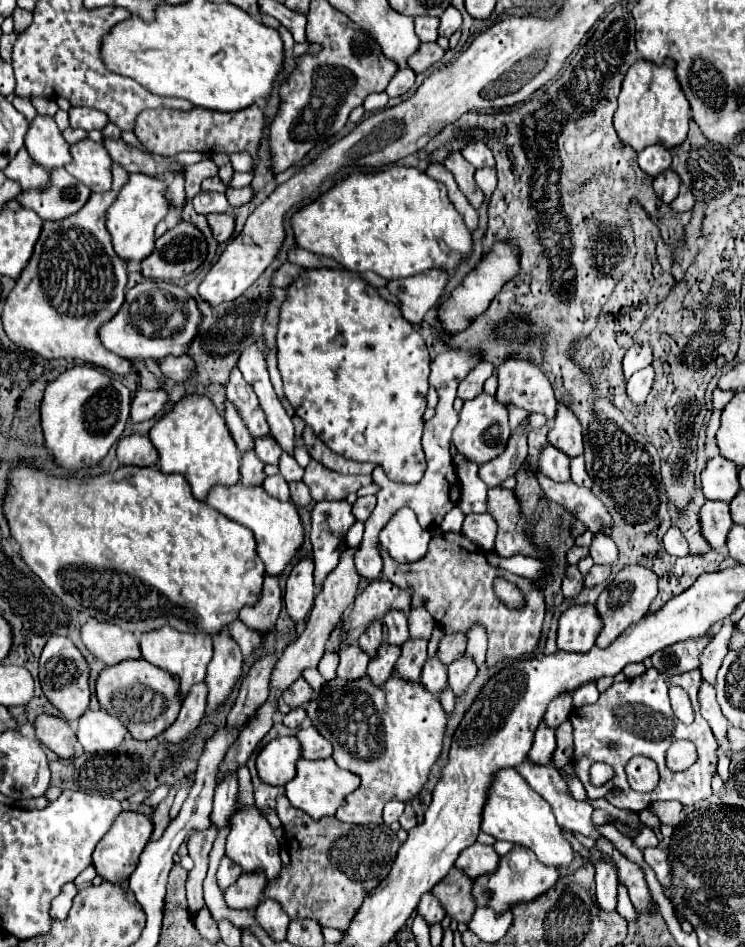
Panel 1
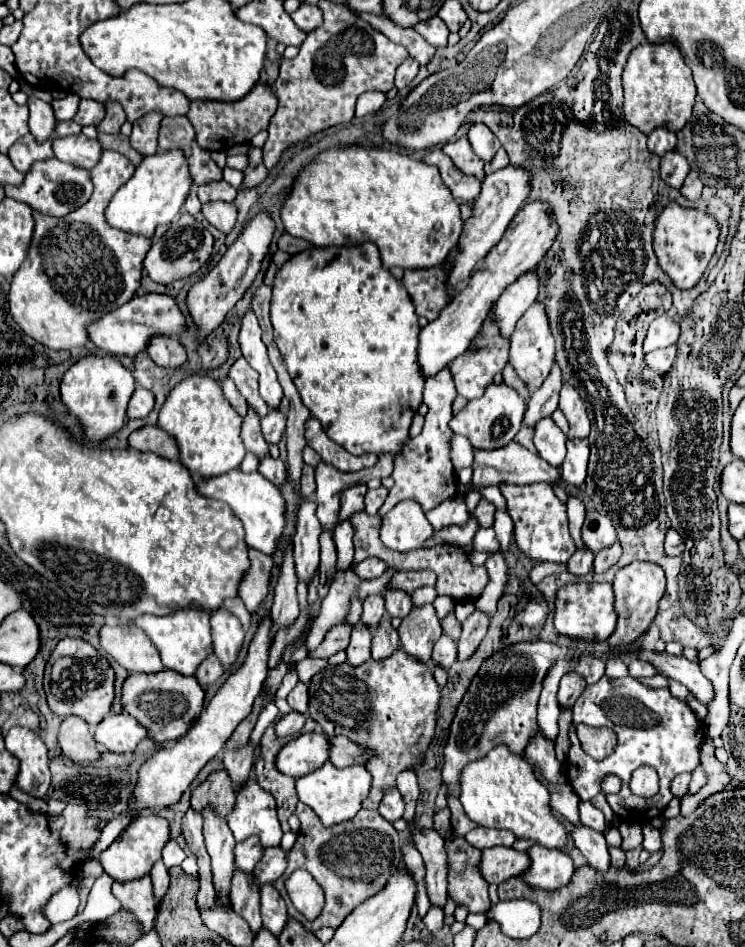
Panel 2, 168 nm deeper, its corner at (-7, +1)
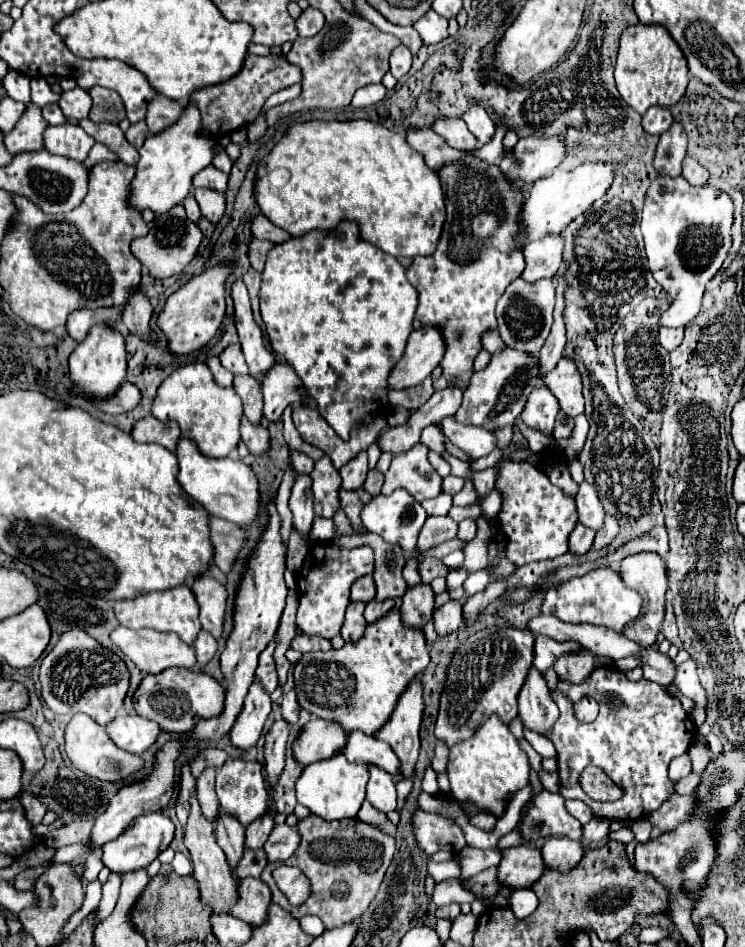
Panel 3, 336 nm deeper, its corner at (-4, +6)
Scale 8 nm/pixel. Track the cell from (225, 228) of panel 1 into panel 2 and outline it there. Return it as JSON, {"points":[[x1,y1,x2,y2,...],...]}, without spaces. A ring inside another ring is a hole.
{"points":[[214,201,214,203,202,205,202,215,206,217,206,221,210,225,214,225,218,231,222,231,224,235,228,235,234,229,234,225,236,225,238,211,236,211,234,203]]}

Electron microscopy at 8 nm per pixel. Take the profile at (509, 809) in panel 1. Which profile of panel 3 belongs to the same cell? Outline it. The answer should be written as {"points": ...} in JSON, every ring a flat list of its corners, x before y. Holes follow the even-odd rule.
{"points":[[493,714,475,730,471,738,453,744,449,750,447,774,451,794,457,800,469,800,477,806,489,808,493,814,501,814,505,810,503,798,509,792,517,792,529,784,529,758,501,718]]}

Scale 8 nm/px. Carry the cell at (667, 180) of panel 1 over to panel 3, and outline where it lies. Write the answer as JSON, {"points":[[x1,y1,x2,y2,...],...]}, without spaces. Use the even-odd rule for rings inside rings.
{"points":[[673,120,673,126,661,134,661,140,657,144,655,152,655,170,661,176,679,176,681,174,681,162,687,154,687,134,681,122]]}

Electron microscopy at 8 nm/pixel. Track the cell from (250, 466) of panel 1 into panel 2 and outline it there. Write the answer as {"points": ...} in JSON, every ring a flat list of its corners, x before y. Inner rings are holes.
{"points":[[248,409,248,415,242,423,242,441,246,451,254,453,258,459,268,455,268,443,260,433,260,417,252,409]]}

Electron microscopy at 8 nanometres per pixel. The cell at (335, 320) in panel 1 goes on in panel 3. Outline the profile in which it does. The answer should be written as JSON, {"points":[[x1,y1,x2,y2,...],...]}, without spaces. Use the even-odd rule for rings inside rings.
{"points":[[341,222,333,230,311,230,305,236,275,244,263,268,259,302,275,354,281,354,299,374,317,410,341,440,347,440,359,422,391,410,385,386,413,332,417,290,409,284,405,268,393,256,361,238,357,222]]}

